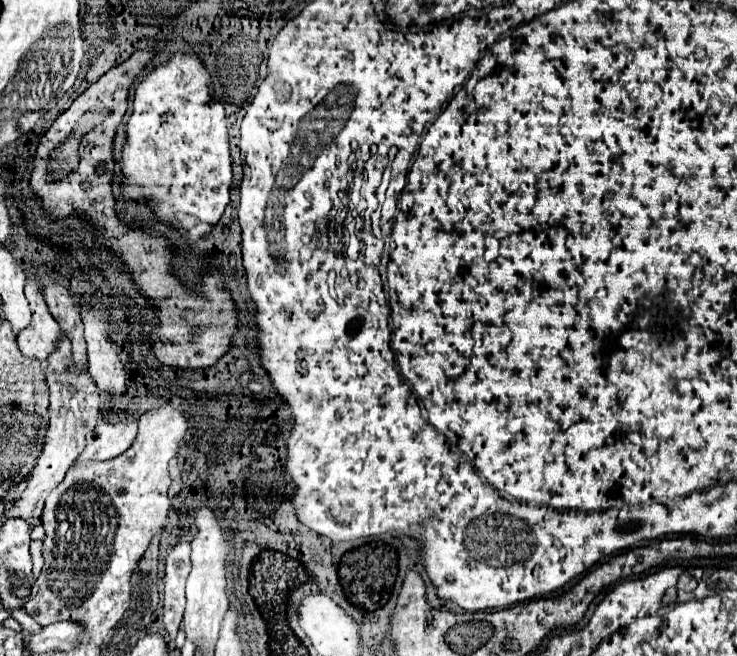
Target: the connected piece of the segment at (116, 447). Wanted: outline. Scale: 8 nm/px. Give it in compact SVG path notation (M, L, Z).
M98 422L96 428L86 436L86 448L78 460L104 462L104 460L112 460L120 456L122 452L128 450L128 446L132 446L136 428L138 428L136 422L128 422L128 424Z

